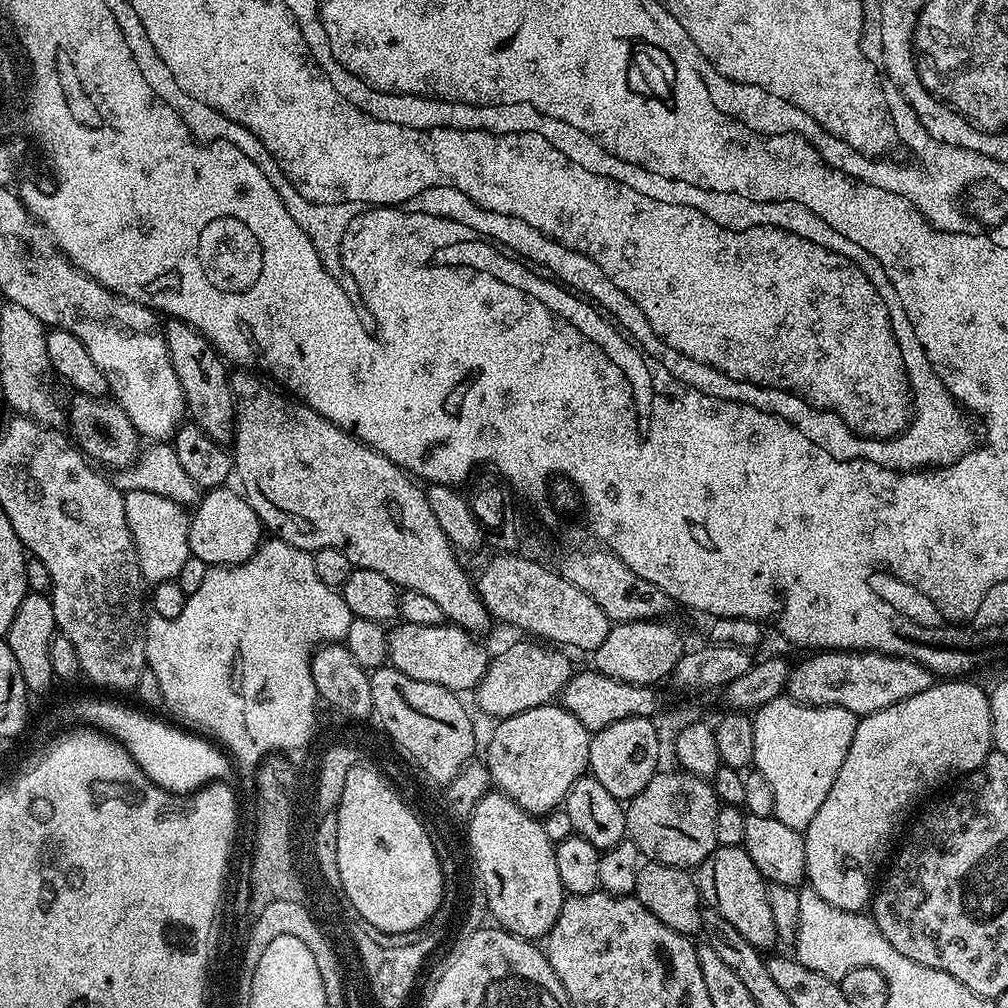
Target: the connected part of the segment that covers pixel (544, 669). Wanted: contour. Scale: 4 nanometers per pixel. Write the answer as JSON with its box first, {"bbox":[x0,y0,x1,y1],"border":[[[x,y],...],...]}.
{"bbox":[474,642,574,718],"border":[[[540,642],[530,643],[534,644],[512,644],[505,652],[500,652],[497,656],[495,653],[489,659],[488,669],[474,689],[474,697],[476,696],[486,715],[503,718],[534,710],[543,704],[551,704],[568,685],[574,665],[563,656],[565,653]]]}

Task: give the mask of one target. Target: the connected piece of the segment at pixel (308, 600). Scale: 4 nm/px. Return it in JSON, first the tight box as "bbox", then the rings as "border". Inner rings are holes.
{"bbox":[144,538,354,765],"border":[[[279,538],[268,539],[249,560],[209,567],[202,586],[188,598],[178,618],[152,614],[144,626],[146,667],[154,670],[162,685],[164,708],[197,724],[201,733],[223,745],[237,765],[244,760],[256,764],[264,749],[301,744],[308,737],[314,687],[307,664],[322,640],[320,631],[324,624],[320,612],[328,612],[327,639],[332,642],[344,641],[354,619],[341,593],[322,582],[315,572],[313,553],[303,552]]]}

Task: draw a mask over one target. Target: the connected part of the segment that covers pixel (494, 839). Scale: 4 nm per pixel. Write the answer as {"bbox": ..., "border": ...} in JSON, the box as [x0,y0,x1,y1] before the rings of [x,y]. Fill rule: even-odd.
{"bbox":[466,790,566,941],"border":[[[490,790],[485,796],[478,802],[478,806],[474,806],[472,815],[467,817],[466,824],[468,824],[468,840],[466,836],[466,848],[467,851],[472,852],[473,860],[472,863],[477,868],[477,874],[479,880],[482,881],[485,886],[485,894],[488,899],[487,911],[490,913],[491,919],[495,921],[499,927],[503,928],[506,932],[513,932],[516,936],[523,936],[524,939],[535,941],[536,936],[539,938],[547,937],[548,932],[554,926],[554,922],[558,922],[558,914],[562,910],[566,899],[566,893],[562,886],[562,878],[558,878],[558,866],[556,865],[556,850],[554,845],[550,842],[550,838],[546,838],[546,830],[544,829],[543,823],[537,817],[533,816],[531,812],[522,810],[522,806],[518,806],[510,799],[505,796],[503,792],[499,790]]]}

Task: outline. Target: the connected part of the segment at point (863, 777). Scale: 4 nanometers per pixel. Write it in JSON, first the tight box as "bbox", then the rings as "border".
{"bbox":[802,678,993,912],"border":[[[948,678],[943,682],[933,683],[932,687],[927,688],[922,694],[914,694],[914,698],[906,698],[894,706],[886,706],[886,710],[878,710],[869,716],[859,717],[856,721],[854,738],[850,742],[850,750],[846,754],[846,762],[842,762],[842,770],[838,770],[838,778],[834,778],[834,786],[830,786],[830,794],[826,794],[826,802],[822,802],[822,806],[818,806],[818,814],[814,814],[814,818],[802,832],[804,845],[806,846],[806,880],[810,885],[811,891],[817,892],[822,899],[830,902],[832,906],[840,910],[864,912],[869,907],[874,895],[874,881],[881,871],[880,863],[884,859],[886,859],[885,861],[889,859],[890,853],[893,851],[892,839],[895,838],[896,831],[903,826],[904,819],[908,816],[908,811],[927,792],[934,791],[939,784],[946,783],[951,776],[960,775],[960,778],[964,778],[967,777],[969,772],[982,767],[985,758],[987,758],[989,752],[993,751],[993,748],[992,702],[989,693],[987,691],[983,692],[978,685],[971,684],[968,678]]]}

